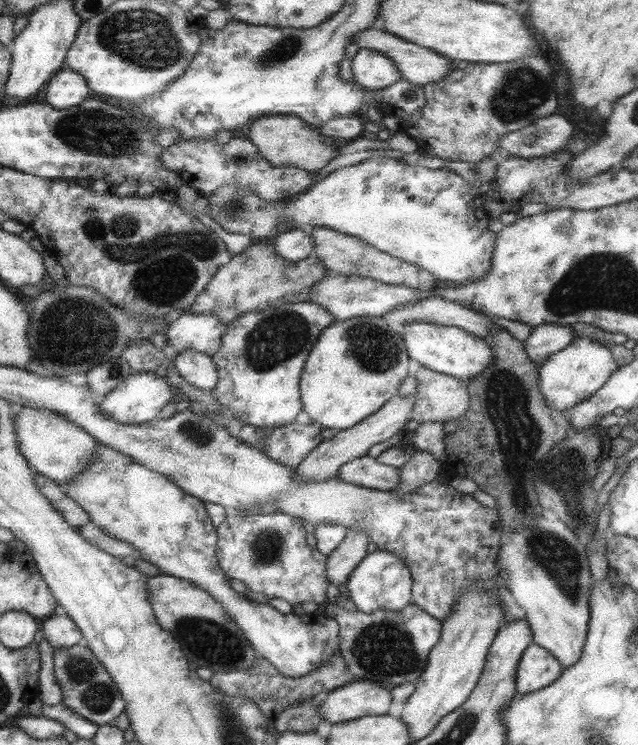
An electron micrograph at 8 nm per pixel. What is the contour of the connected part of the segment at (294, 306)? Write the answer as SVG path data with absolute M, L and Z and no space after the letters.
M310 301L284 303L282 306L264 307L256 312L246 312L226 324L220 348L211 356L218 372L218 383L210 392L216 402L228 408L235 419L261 429L275 429L295 420L302 410L300 377L311 348L320 333L328 328L334 317L318 304Z

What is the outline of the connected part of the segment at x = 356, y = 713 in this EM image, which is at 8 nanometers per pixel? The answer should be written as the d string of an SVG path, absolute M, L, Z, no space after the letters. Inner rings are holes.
M355 680L322 695L318 712L322 720L338 724L362 716L388 714L392 707L391 690L372 680Z

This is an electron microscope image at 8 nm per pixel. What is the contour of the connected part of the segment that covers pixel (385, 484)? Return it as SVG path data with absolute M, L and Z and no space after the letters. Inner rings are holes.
M367 454L342 464L336 478L356 487L393 491L398 485L400 468L386 466Z

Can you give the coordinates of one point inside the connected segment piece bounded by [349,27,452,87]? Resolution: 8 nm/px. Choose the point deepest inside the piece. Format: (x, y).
(420, 66)

